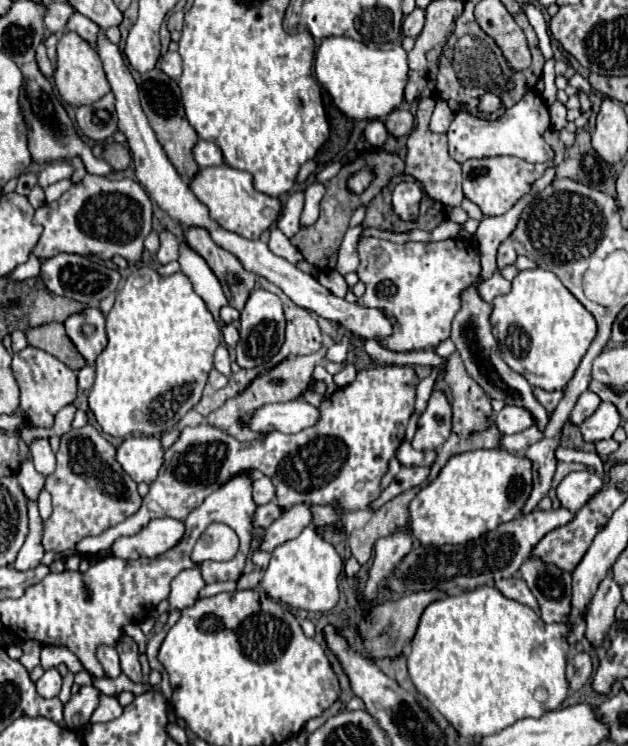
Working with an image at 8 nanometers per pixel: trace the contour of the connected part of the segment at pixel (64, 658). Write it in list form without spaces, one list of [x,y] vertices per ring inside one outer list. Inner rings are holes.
[[[43,646],[43,650],[41,650],[41,666],[43,666],[43,670],[55,668],[59,664],[67,664],[67,668],[73,674],[77,674],[83,668],[79,658],[73,652],[69,652],[65,646]]]

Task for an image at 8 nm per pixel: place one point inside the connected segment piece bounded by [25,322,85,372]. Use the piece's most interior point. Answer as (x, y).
(51, 338)

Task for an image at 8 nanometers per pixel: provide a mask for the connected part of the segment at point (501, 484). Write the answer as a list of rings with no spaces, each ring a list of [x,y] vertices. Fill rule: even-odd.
[[[503,448],[471,450],[451,456],[439,476],[423,486],[409,504],[411,534],[423,546],[467,544],[521,514],[533,488],[531,460]]]

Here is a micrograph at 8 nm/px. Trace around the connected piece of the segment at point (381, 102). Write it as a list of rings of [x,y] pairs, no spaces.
[[[345,36],[325,38],[315,56],[315,76],[318,83],[331,94],[335,106],[349,118],[355,120],[377,120],[385,118],[403,102],[403,90],[407,86],[408,60],[407,52],[402,48],[401,40],[385,44],[374,42],[355,42]]]

